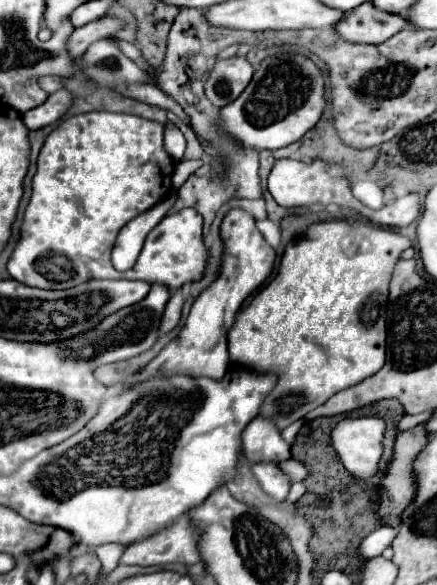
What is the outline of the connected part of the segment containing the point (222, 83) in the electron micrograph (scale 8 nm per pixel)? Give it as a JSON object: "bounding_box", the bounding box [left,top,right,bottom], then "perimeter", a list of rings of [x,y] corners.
{"bounding_box":[205,56,253,108],"perimeter":[[[245,56],[217,60],[205,80],[205,96],[219,108],[235,100],[253,76],[253,66]]]}

